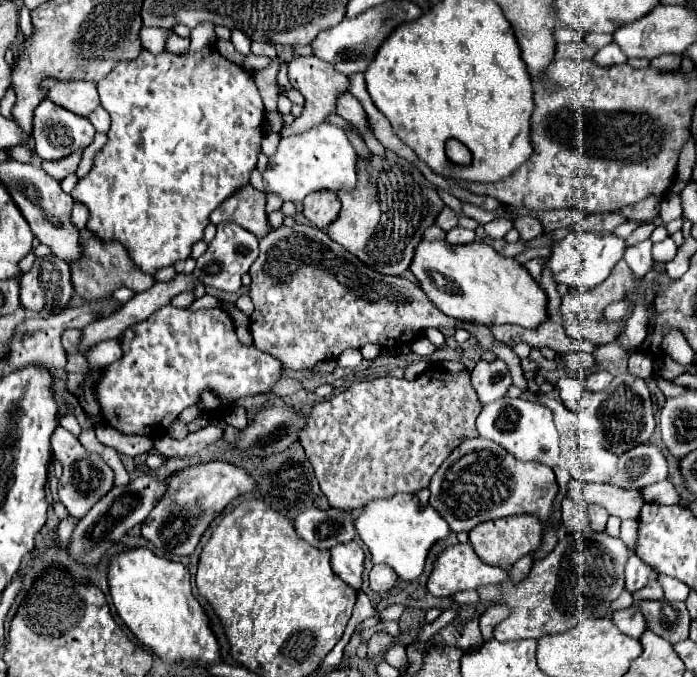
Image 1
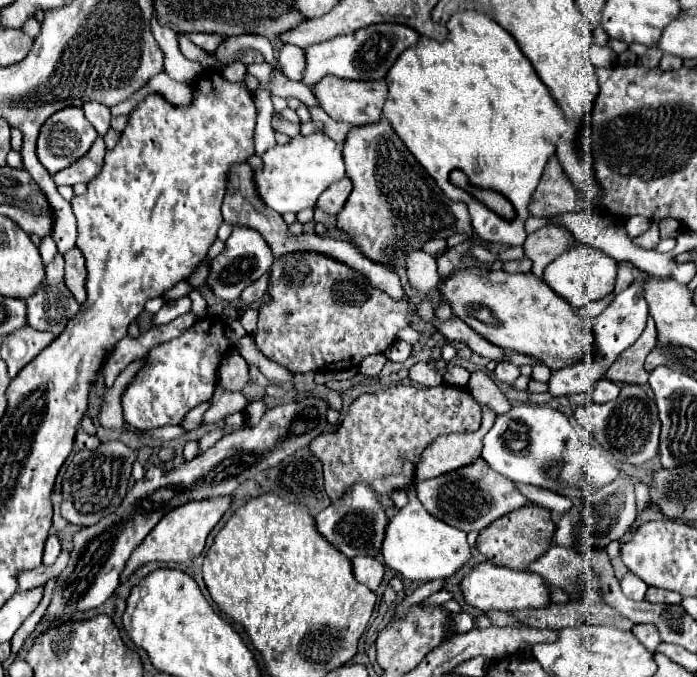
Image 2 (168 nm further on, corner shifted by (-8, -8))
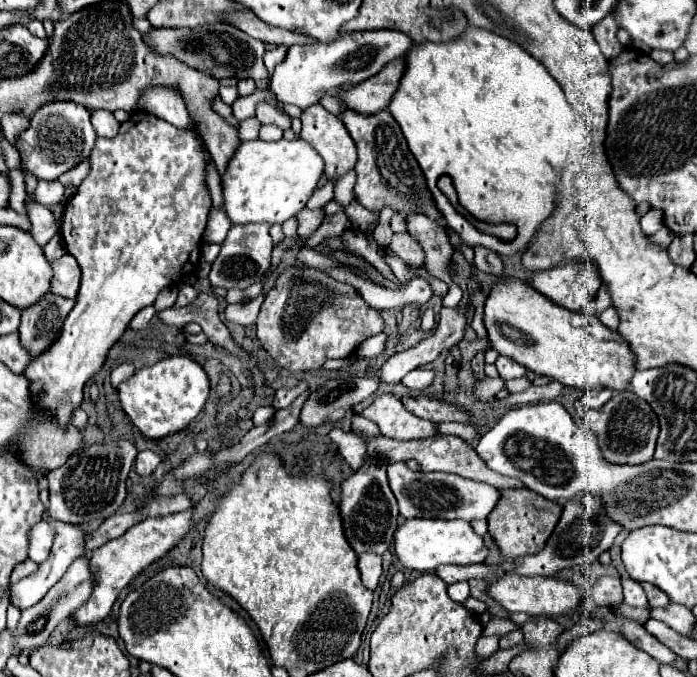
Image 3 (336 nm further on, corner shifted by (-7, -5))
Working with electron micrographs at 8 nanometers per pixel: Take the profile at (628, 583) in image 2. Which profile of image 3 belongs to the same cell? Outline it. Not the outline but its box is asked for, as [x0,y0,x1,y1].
[622,579,647,607]

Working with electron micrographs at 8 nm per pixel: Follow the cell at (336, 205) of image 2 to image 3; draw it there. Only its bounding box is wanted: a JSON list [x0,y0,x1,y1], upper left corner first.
[300,105,356,179]

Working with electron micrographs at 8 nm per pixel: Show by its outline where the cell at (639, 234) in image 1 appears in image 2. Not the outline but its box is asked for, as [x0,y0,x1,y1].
[615,262,635,294]

